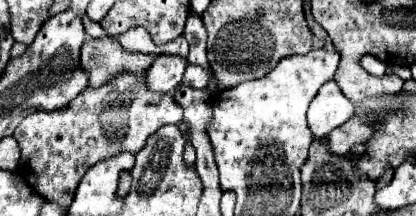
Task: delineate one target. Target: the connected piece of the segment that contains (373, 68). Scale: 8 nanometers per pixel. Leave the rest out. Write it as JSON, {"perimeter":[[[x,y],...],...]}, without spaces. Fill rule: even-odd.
{"perimeter":[[[370,54],[362,56],[360,66],[364,66],[364,68],[366,68],[370,74],[374,74],[374,76],[382,76],[382,74],[384,74],[384,70],[386,70],[386,64],[384,64],[384,62],[380,62],[376,56],[370,56]]]}

